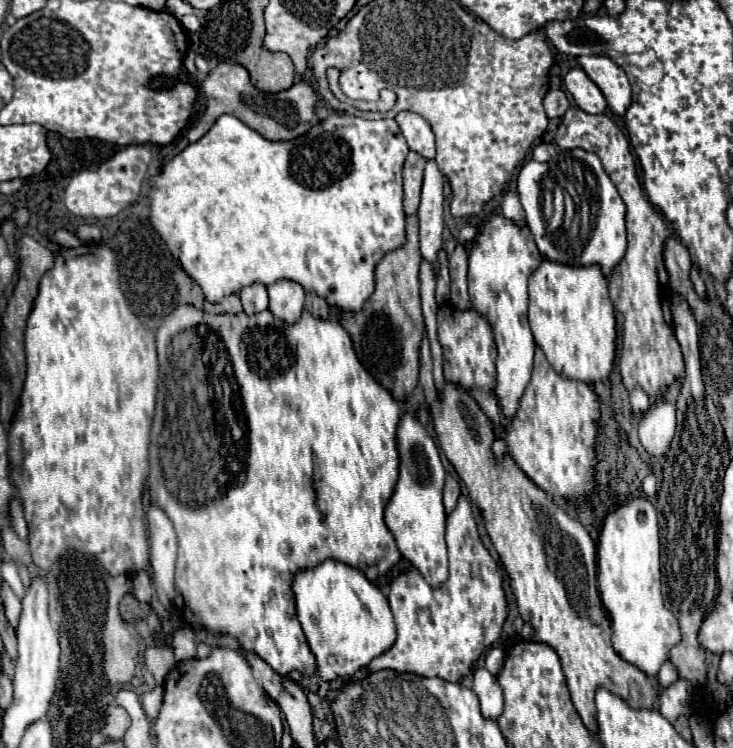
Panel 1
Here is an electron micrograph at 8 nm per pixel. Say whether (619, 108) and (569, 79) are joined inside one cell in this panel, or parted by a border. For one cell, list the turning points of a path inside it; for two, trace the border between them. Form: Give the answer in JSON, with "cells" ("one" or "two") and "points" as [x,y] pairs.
{"cells":"two","points":[[579,67],[600,88],[608,101],[609,108]]}

